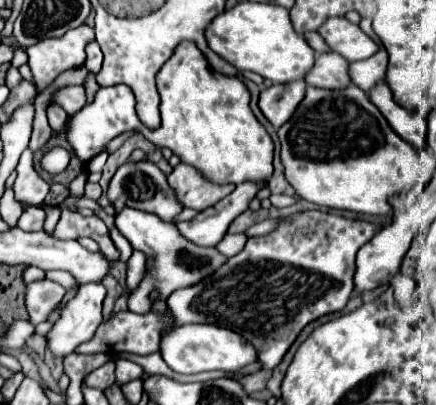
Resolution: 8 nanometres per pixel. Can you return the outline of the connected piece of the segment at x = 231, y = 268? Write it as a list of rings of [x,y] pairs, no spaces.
[[[321,210],[295,212],[283,218],[273,232],[249,238],[245,248],[237,256],[229,258],[227,264],[223,264],[211,278],[173,292],[167,306],[175,316],[175,324],[215,324],[241,334],[253,344],[253,348],[257,348],[261,370],[273,370],[309,322],[345,308],[353,294],[355,254],[381,228],[381,224],[349,220]]]

